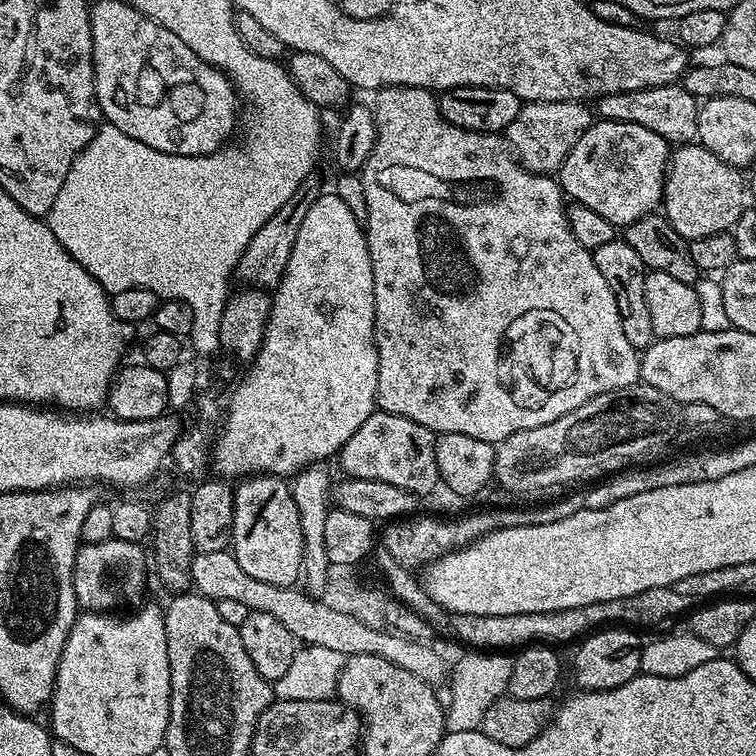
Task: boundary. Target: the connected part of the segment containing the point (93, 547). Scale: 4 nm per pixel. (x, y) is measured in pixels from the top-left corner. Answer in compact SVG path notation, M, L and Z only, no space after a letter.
M115 538L97 544L84 544L76 549L72 571L77 605L84 612L111 613L144 580L144 556L140 544L122 542Z

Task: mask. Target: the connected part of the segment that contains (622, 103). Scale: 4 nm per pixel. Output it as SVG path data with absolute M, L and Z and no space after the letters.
M679 83L601 96L598 107L599 115L603 119L634 122L638 126L646 126L646 130L654 130L654 134L658 134L672 146L695 141L698 137L700 104L697 97L691 96Z

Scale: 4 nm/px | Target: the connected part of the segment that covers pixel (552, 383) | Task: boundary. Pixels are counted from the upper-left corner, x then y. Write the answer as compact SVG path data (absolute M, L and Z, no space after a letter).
M384 86L375 93L375 96L376 145L370 154L370 158L364 163L362 179L364 181L364 189L366 190L366 206L368 207L368 223L366 225L368 253L370 254L370 262L374 270L376 349L378 350L377 409L390 414L398 414L402 418L410 418L437 434L442 432L470 434L470 438L482 438L495 446L518 430L530 430L534 426L546 426L546 422L554 422L554 418L562 418L562 414L566 414L570 410L590 402L590 398L594 398L598 394L609 392L610 390L618 390L619 388L625 388L637 383L640 380L640 356L638 355L638 349L630 346L630 341L626 339L626 333L622 330L622 318L618 310L618 302L614 298L614 290L610 290L606 278L602 278L602 274L598 271L598 266L594 266L594 258L591 251L586 246L582 246L582 242L578 242L570 230L570 222L568 221L568 213L566 211L566 197L559 183L551 175L542 172L531 172L530 169L524 167L519 160L514 158L503 135L462 130L458 126L443 120L440 117L440 101L429 89Z

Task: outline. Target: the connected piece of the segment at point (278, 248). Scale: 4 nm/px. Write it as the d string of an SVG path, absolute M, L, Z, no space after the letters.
M315 175L307 176L290 198L290 202L283 204L266 222L266 226L262 226L262 230L258 230L258 234L250 238L235 270L238 280L240 276L244 283L241 285L251 286L256 290L272 290L280 283L286 270L286 262L290 262L290 250L294 250L294 238L298 238L298 229L302 227L302 218L306 218L306 210L310 210L310 206L322 194L322 188L316 179Z

